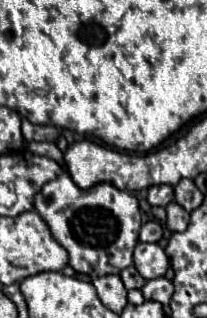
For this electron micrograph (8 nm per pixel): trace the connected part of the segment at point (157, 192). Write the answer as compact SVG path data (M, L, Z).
M151 186L149 188L149 194L147 194L147 200L151 206L167 206L169 202L173 202L175 194L173 194L173 188L171 186Z

